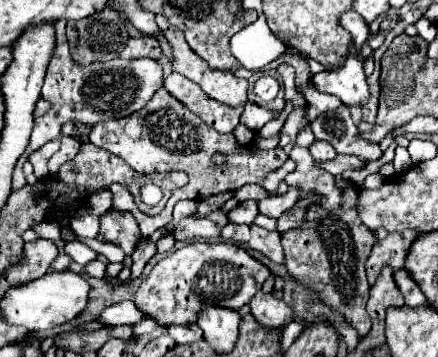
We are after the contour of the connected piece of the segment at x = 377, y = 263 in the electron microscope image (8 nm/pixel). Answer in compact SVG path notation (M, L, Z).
M406 229L406 231L400 231L400 233L388 233L386 239L380 239L370 257L368 257L368 263L366 263L366 273L368 273L368 283L374 285L380 269L384 265L392 267L394 271L396 269L402 269L404 267L404 259L406 259L406 253L410 249L410 245L414 243L414 239L418 237L420 233L414 231L414 229Z

